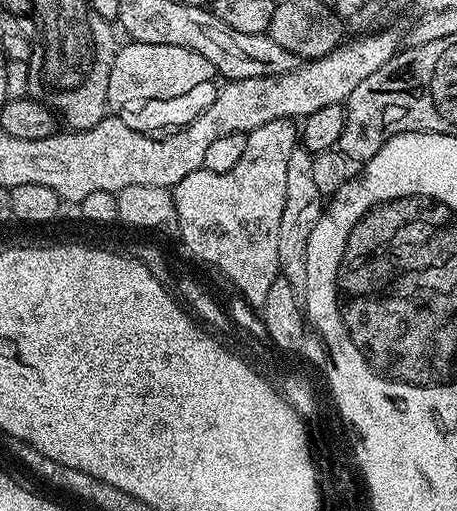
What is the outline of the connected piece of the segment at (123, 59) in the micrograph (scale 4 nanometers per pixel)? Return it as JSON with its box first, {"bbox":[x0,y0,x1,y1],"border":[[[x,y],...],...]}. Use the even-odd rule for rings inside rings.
{"bbox":[107,41,219,117],"border":[[[132,41],[118,46],[117,56],[111,65],[111,77],[107,81],[107,101],[109,105],[121,105],[129,99],[141,97],[163,97],[163,117],[169,117],[169,101],[173,95],[187,91],[197,81],[209,77],[219,79],[215,65],[207,61],[207,57],[199,57],[199,53],[191,53],[191,49],[183,49],[179,45],[147,45]]]}

